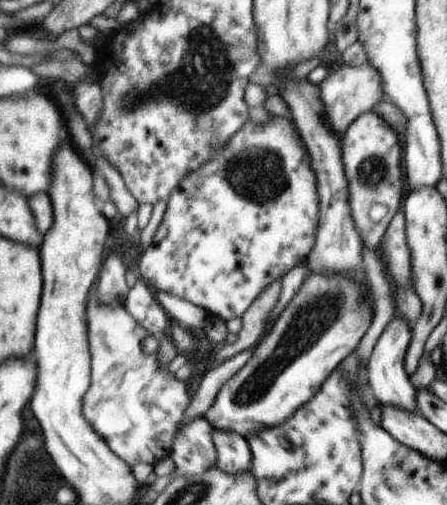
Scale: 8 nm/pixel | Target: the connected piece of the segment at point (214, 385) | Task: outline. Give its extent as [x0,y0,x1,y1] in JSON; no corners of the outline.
[179,348,254,429]

